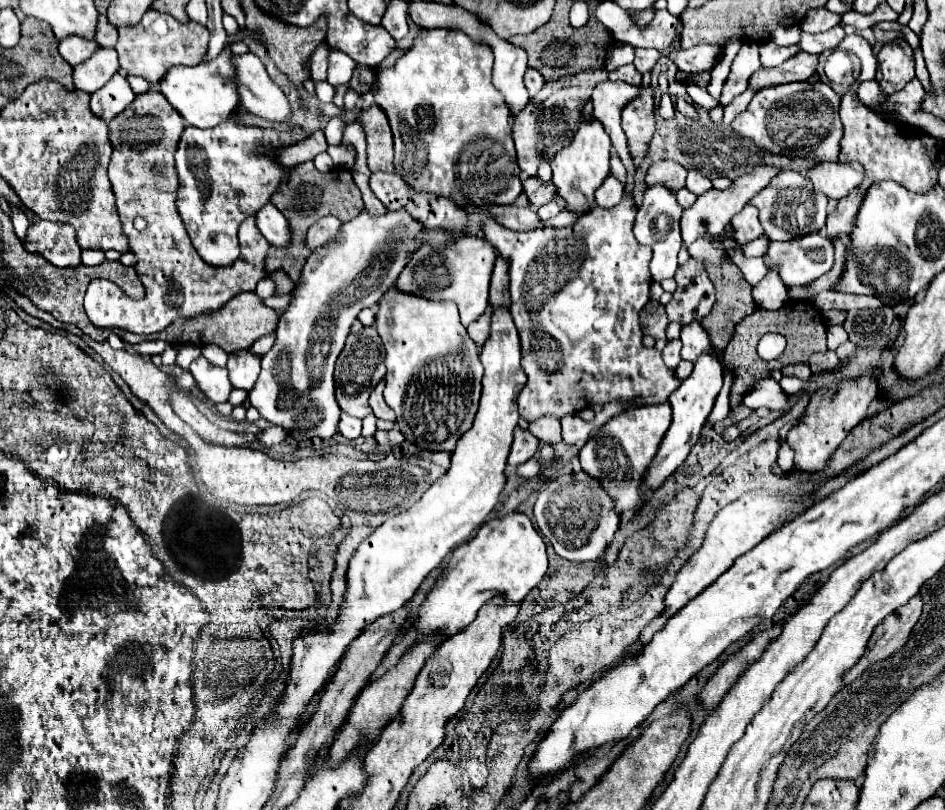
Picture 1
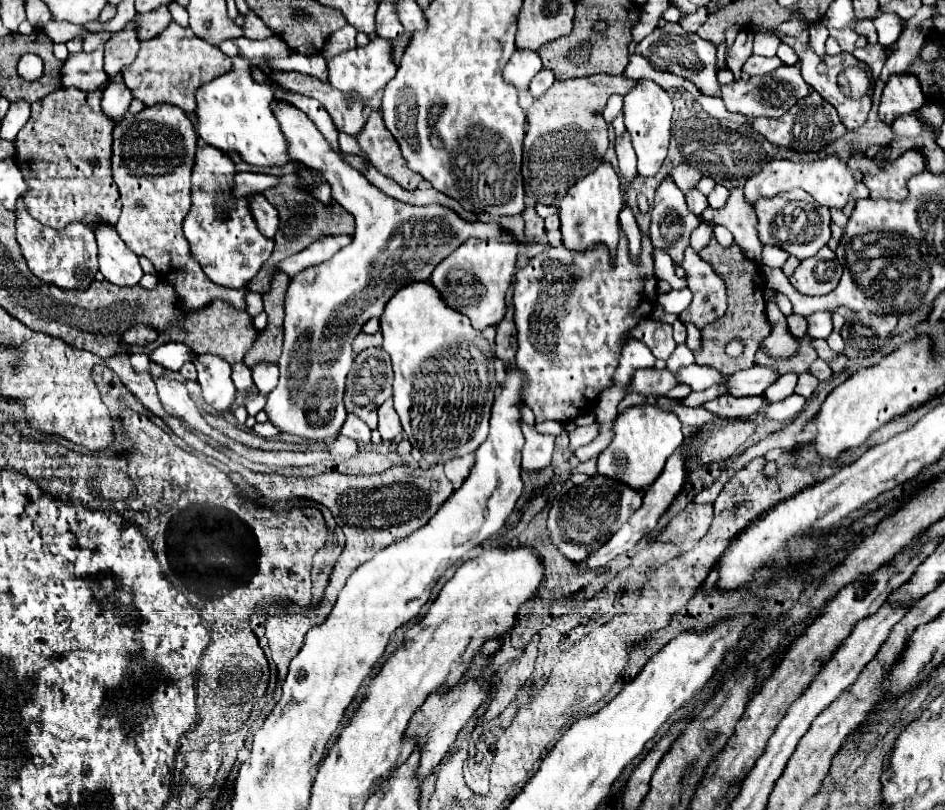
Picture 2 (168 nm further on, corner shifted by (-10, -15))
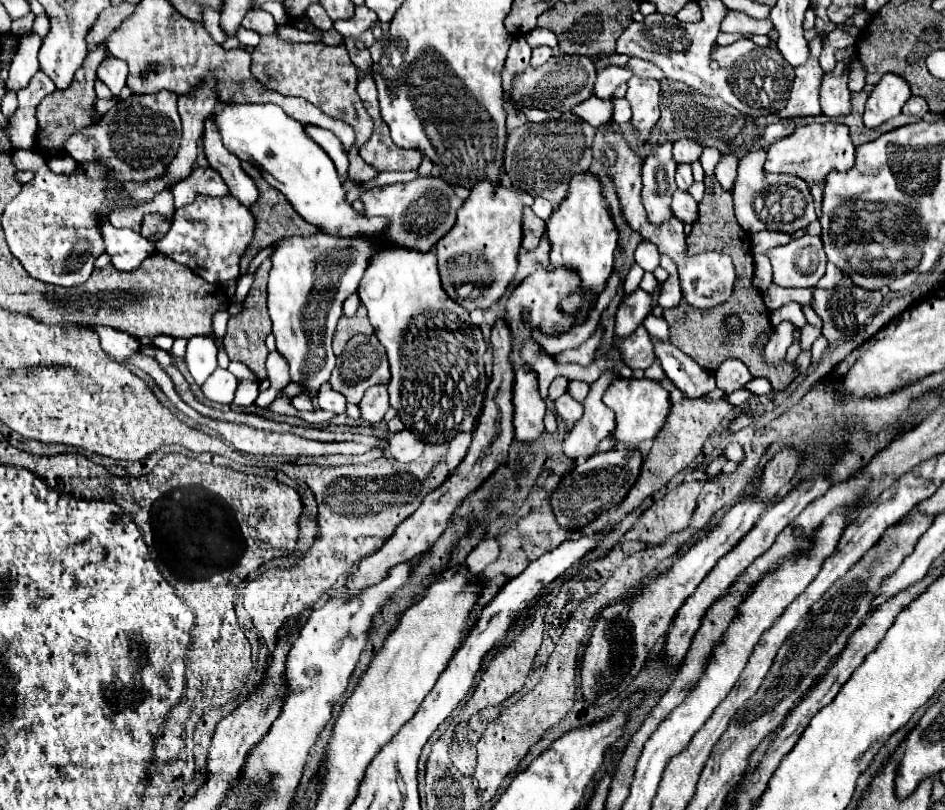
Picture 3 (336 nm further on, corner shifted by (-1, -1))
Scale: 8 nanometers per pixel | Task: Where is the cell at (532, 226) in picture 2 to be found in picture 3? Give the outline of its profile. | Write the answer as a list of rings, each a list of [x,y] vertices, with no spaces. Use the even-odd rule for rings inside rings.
[[[530,207],[524,209],[524,239],[522,239],[522,247],[526,251],[534,251],[542,239],[546,231],[546,223],[542,219],[538,219],[534,215],[534,211]]]

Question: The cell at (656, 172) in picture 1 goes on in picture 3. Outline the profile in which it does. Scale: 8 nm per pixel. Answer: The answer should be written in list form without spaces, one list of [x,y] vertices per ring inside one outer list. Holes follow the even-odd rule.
[[[678,139],[674,143],[674,161],[676,163],[694,163],[700,159],[702,145],[694,139]]]

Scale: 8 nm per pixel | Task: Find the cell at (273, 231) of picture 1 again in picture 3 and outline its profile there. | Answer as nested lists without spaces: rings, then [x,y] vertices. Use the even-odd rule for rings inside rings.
[[[212,115],[206,117],[202,145],[210,167],[222,175],[224,183],[230,189],[230,195],[234,195],[244,207],[250,207],[252,203],[256,203],[258,189],[254,181],[242,171],[240,159],[228,153],[228,149],[224,149],[224,143],[220,141],[220,133],[216,133],[216,125],[212,125]]]

